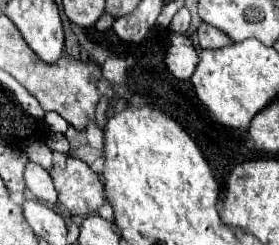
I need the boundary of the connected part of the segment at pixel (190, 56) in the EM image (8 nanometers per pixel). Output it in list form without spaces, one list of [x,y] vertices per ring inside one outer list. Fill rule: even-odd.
[[[171,35],[169,39],[169,49],[167,49],[167,67],[169,71],[177,77],[177,79],[189,79],[191,73],[195,71],[199,59],[197,59],[197,51],[193,47],[193,41],[189,41],[187,37],[179,37],[179,35]],[[179,43],[189,43],[185,47],[179,47]]]

